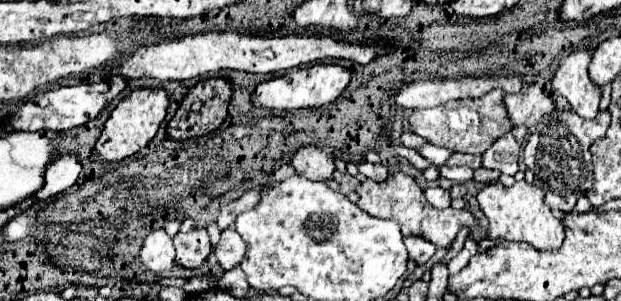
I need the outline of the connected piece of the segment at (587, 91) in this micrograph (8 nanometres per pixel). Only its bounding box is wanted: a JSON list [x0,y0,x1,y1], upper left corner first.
[552,49,602,119]

